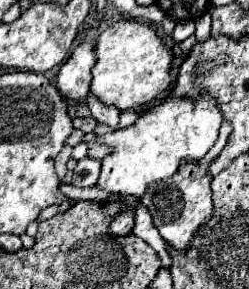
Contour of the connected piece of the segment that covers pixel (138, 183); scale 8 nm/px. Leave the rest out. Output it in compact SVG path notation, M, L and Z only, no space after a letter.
M208 92L198 100L188 96L164 98L152 110L140 114L132 126L106 136L85 134L83 141L106 142L112 146L112 154L102 160L98 186L108 192L130 194L138 198L150 184L170 178L178 170L182 158L200 160L216 144L222 120L222 110Z

